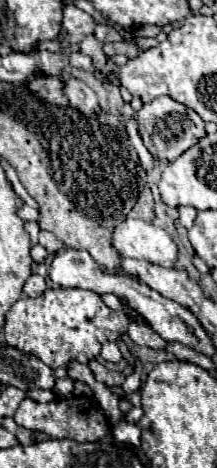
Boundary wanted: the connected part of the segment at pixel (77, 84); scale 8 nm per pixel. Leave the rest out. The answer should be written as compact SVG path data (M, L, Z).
M64 78L64 96L68 98L70 106L80 110L84 116L94 116L100 106L96 100L96 94L82 82L76 78Z

